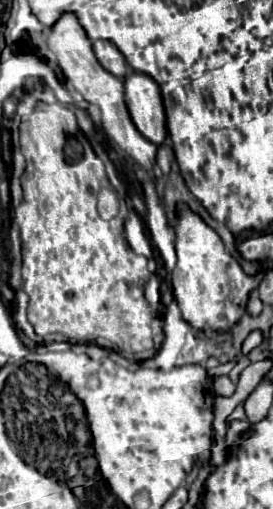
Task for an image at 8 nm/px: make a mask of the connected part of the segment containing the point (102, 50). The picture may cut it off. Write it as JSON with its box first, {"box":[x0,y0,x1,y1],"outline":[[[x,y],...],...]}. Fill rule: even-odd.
{"box":[93,41,129,79],"outline":[[[95,41],[93,43],[95,57],[99,59],[101,67],[109,73],[113,73],[119,79],[125,79],[129,75],[129,67],[125,63],[125,57],[117,51],[117,47],[109,41]]]}

